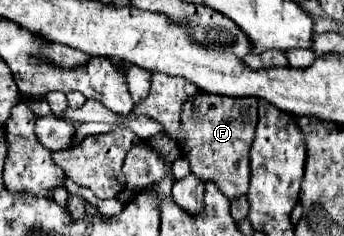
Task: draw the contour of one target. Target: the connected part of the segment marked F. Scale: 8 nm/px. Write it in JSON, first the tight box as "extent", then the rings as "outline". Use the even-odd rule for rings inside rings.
{"extent":[179,92,257,200],"outline":[[[197,92],[183,102],[179,124],[185,134],[179,140],[181,154],[185,154],[193,174],[203,182],[215,182],[229,200],[245,196],[249,190],[249,148],[257,124],[257,98]]]}

